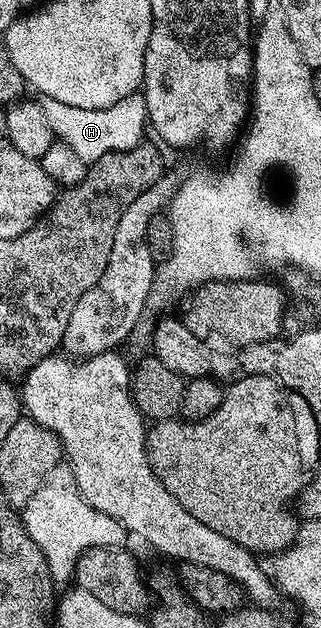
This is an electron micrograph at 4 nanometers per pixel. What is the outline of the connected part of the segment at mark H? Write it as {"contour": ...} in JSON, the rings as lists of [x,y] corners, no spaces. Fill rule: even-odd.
{"contour":[[[137,93],[128,97],[122,97],[116,105],[110,105],[106,109],[78,109],[78,105],[65,105],[61,99],[43,97],[39,100],[42,113],[46,113],[46,121],[50,121],[50,129],[53,136],[59,142],[70,145],[82,161],[91,165],[106,153],[115,151],[129,151],[139,143],[145,142],[144,127],[149,126],[148,110],[143,94]]]}

